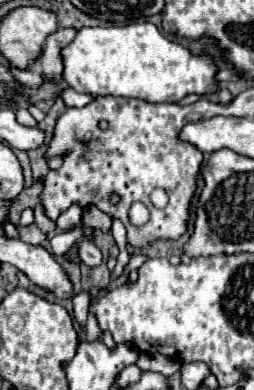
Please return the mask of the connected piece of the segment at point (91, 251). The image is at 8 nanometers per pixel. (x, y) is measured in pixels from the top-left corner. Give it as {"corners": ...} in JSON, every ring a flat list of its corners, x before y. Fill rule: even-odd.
{"corners":[[83,239,83,241,77,243,77,255,89,267,95,267,95,265,101,263,101,251,99,251,99,247,93,241,89,241,89,239]]}

